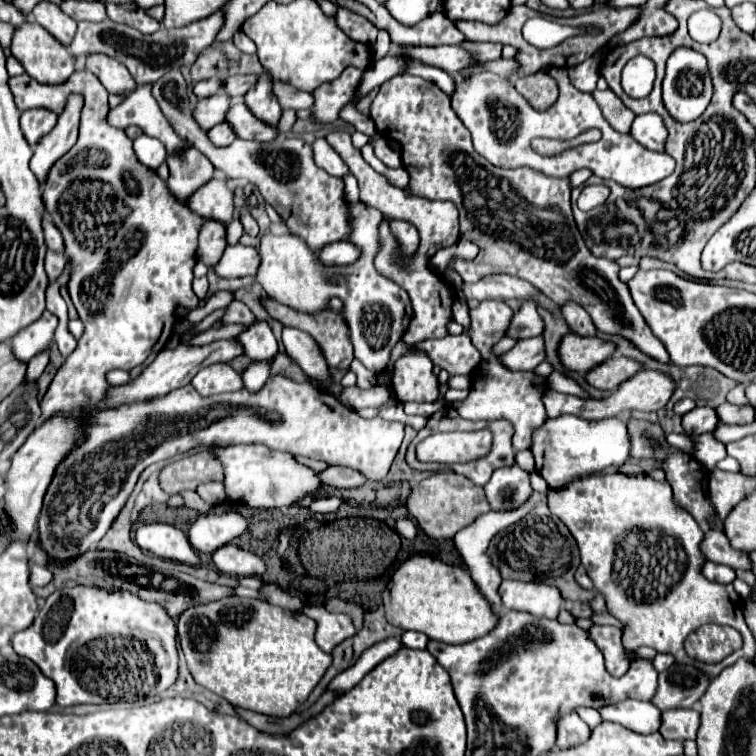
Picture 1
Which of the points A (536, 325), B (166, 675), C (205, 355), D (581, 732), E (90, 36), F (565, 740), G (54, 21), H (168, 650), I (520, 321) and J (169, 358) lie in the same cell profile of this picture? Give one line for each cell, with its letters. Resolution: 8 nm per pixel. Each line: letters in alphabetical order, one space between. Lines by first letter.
A I
B H
C J
D F
E
G

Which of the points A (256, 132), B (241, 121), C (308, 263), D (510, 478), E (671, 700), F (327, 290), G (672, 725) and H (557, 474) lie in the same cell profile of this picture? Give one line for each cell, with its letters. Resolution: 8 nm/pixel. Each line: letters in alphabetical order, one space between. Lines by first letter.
A B
C F
D
E
G
H

